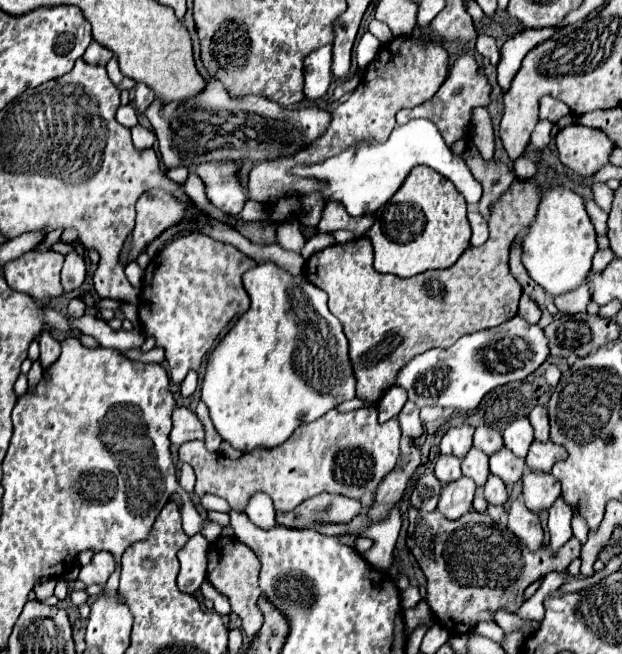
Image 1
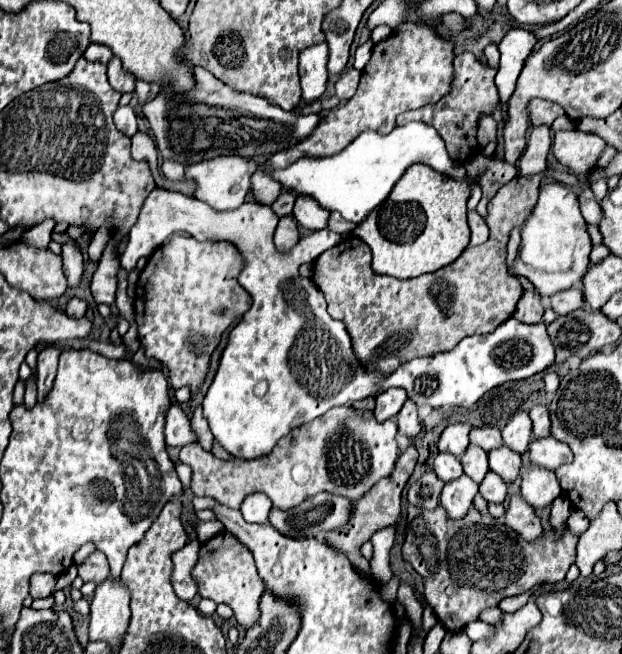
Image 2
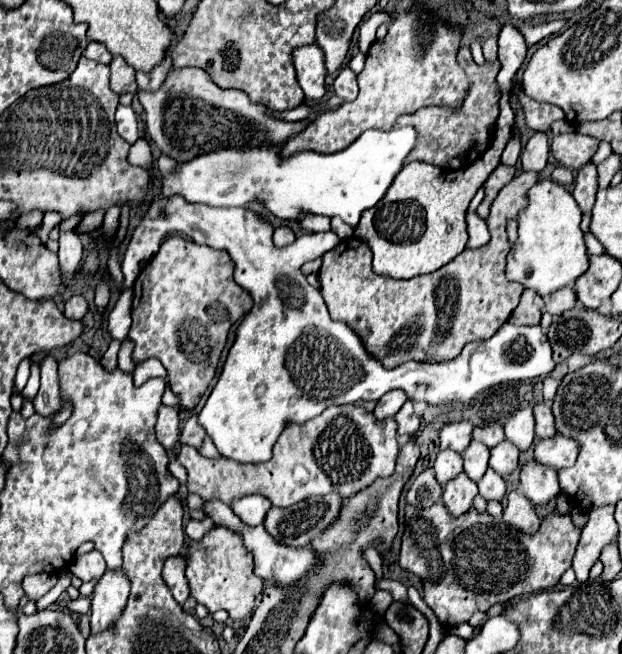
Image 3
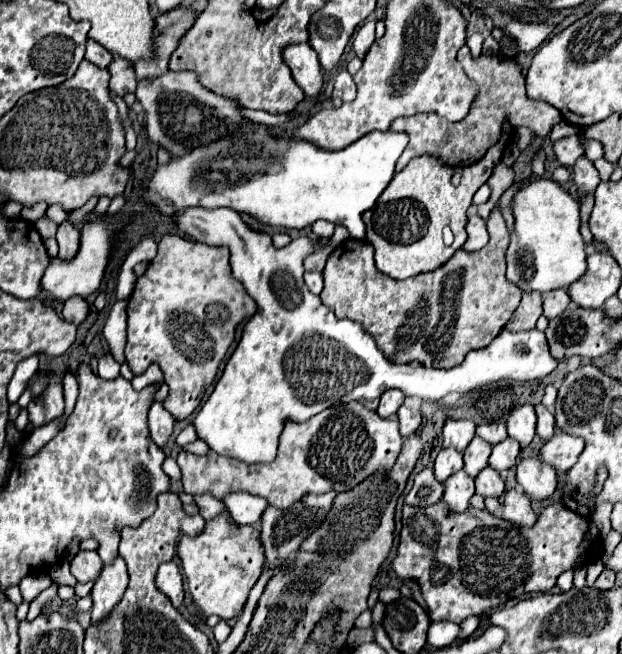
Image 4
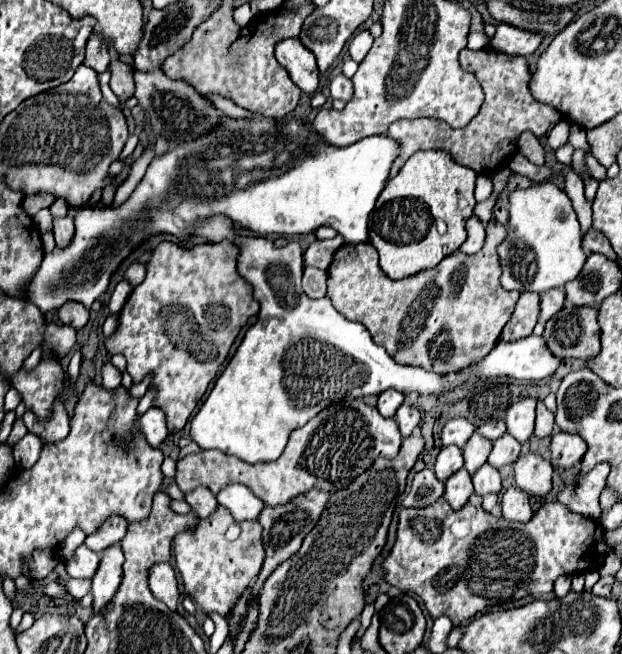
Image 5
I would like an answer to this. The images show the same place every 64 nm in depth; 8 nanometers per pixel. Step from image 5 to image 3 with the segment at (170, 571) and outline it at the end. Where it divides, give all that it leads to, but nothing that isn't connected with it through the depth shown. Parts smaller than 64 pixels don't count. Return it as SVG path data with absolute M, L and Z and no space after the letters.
M184 554L170 556L164 564L164 582L168 584L168 588L172 590L172 596L180 604L184 604L190 598L190 586L186 580L186 566L188 566L188 558Z

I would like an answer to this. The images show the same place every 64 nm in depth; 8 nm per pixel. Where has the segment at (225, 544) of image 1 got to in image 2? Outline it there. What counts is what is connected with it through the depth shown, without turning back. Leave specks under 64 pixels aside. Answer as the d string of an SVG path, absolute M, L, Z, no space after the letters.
M220 532L218 536L214 536L212 540L202 544L200 560L198 560L192 576L196 576L196 580L198 580L200 596L210 598L216 604L220 604L220 602L228 604L234 610L238 624L242 624L246 630L250 630L252 626L258 624L258 618L260 618L258 600L266 588L258 576L252 552L244 544L240 544L240 540L236 540L230 532Z

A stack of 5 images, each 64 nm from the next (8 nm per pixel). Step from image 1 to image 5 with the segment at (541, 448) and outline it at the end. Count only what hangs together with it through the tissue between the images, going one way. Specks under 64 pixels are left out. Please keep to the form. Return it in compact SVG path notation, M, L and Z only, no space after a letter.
M558 432L552 436L550 444L550 462L558 468L572 468L580 462L586 452L586 442L576 434Z

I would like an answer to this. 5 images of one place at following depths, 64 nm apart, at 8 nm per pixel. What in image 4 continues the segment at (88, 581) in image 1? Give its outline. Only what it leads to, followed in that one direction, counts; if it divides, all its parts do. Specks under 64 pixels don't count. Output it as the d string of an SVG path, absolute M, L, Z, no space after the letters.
M78 552L72 560L70 560L70 572L74 574L74 578L78 582L90 582L96 580L100 576L104 568L104 562L100 560L98 552Z

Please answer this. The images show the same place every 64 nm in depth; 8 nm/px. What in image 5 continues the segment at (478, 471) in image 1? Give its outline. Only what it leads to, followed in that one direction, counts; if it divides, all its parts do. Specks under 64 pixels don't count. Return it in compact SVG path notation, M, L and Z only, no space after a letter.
M474 432L472 438L468 440L468 444L462 448L464 468L468 470L468 474L474 474L482 464L486 464L490 450L492 450L492 442L484 440L478 432Z

